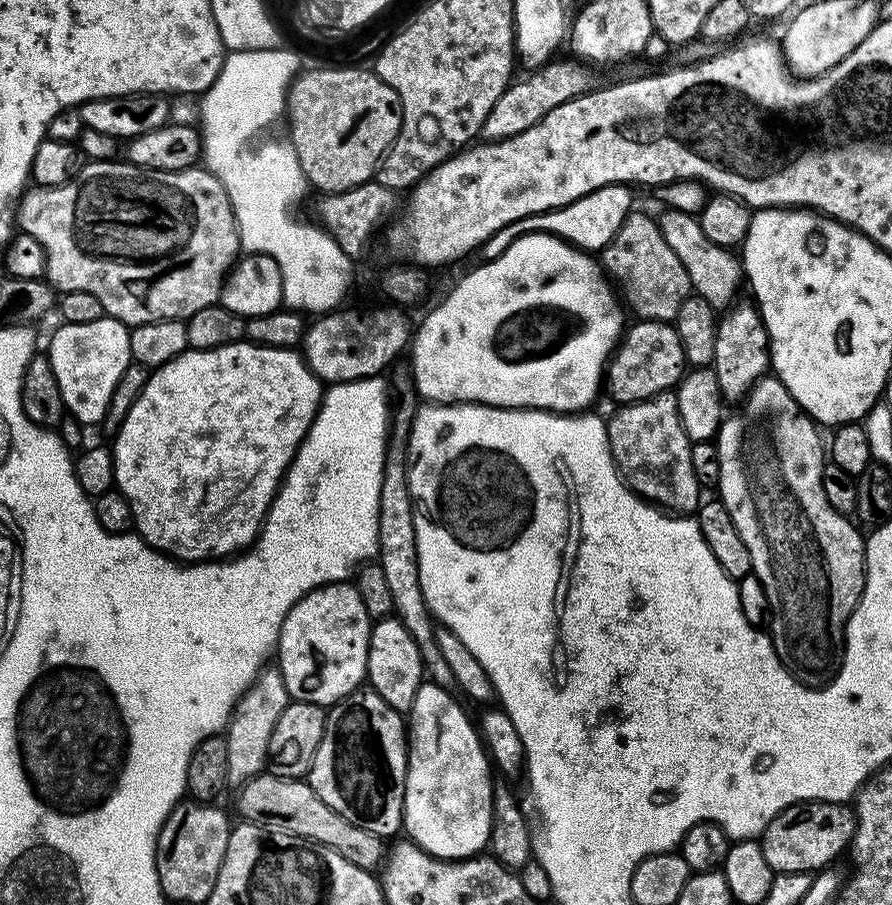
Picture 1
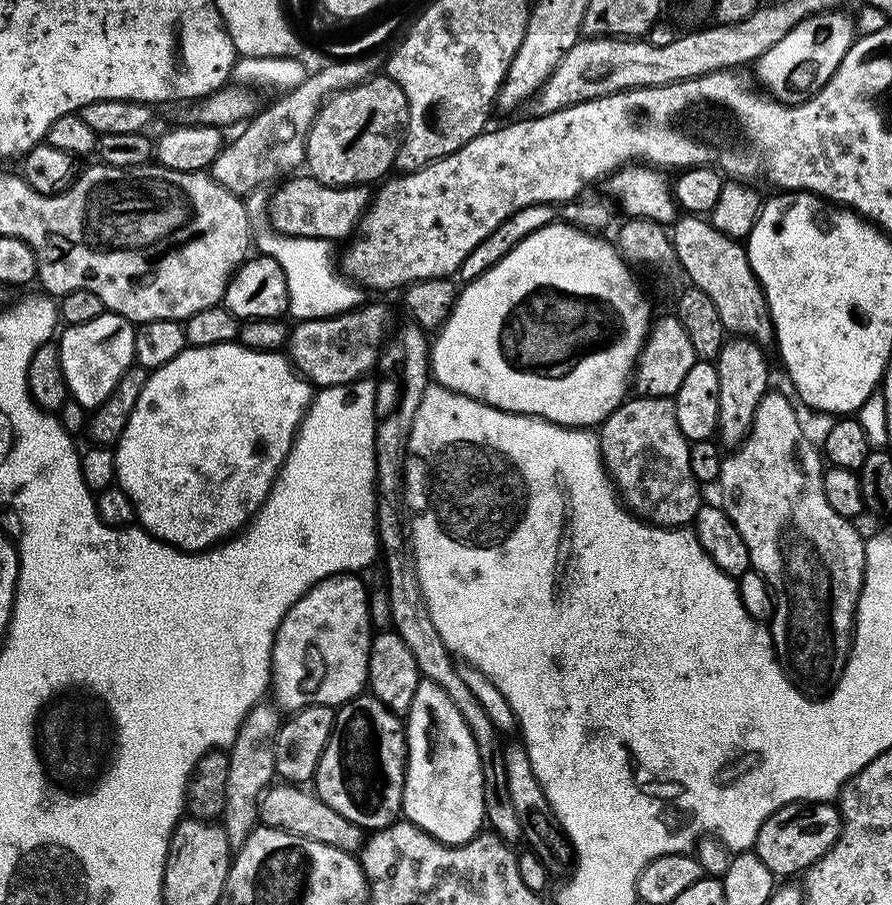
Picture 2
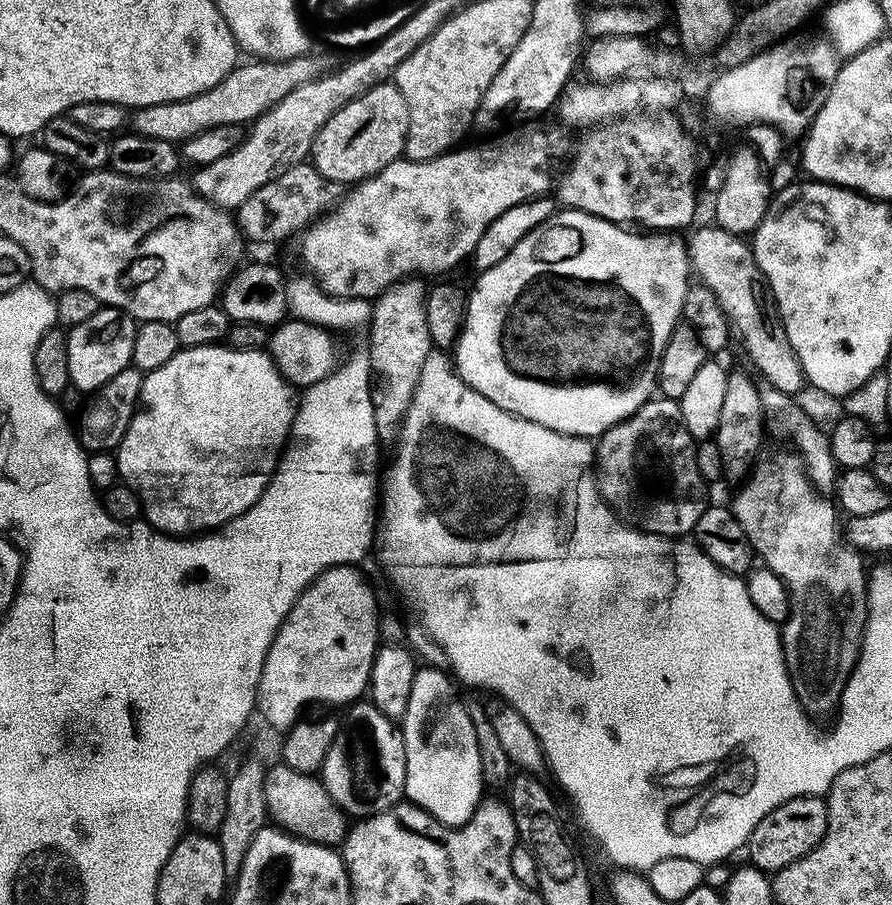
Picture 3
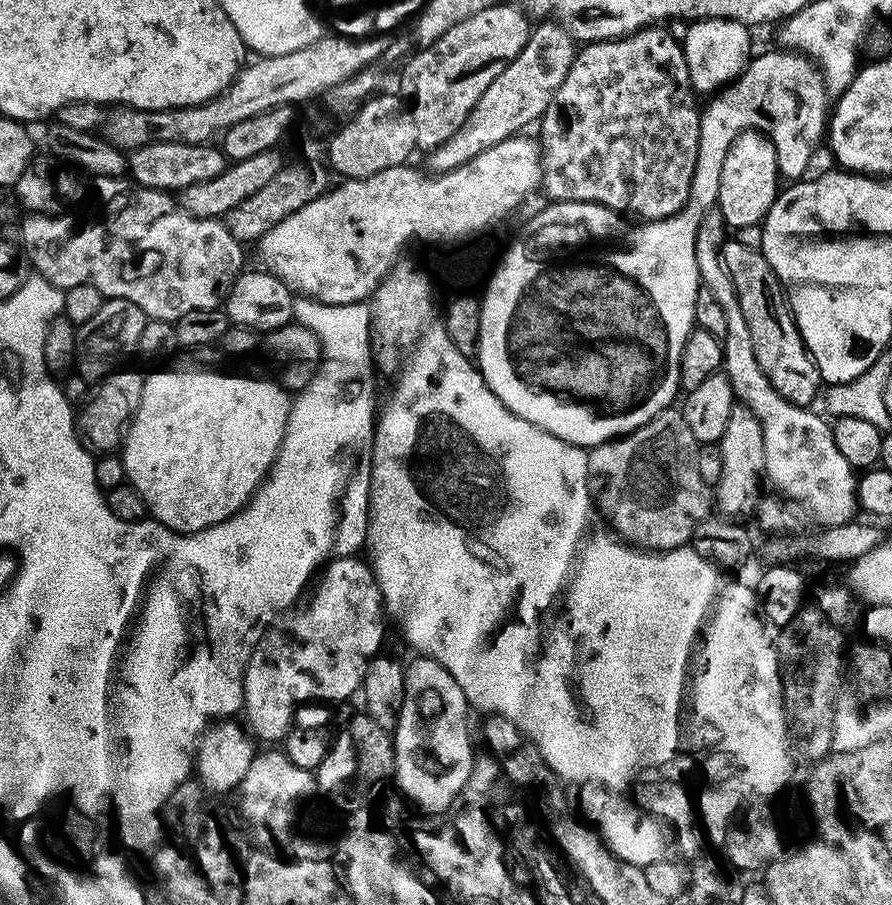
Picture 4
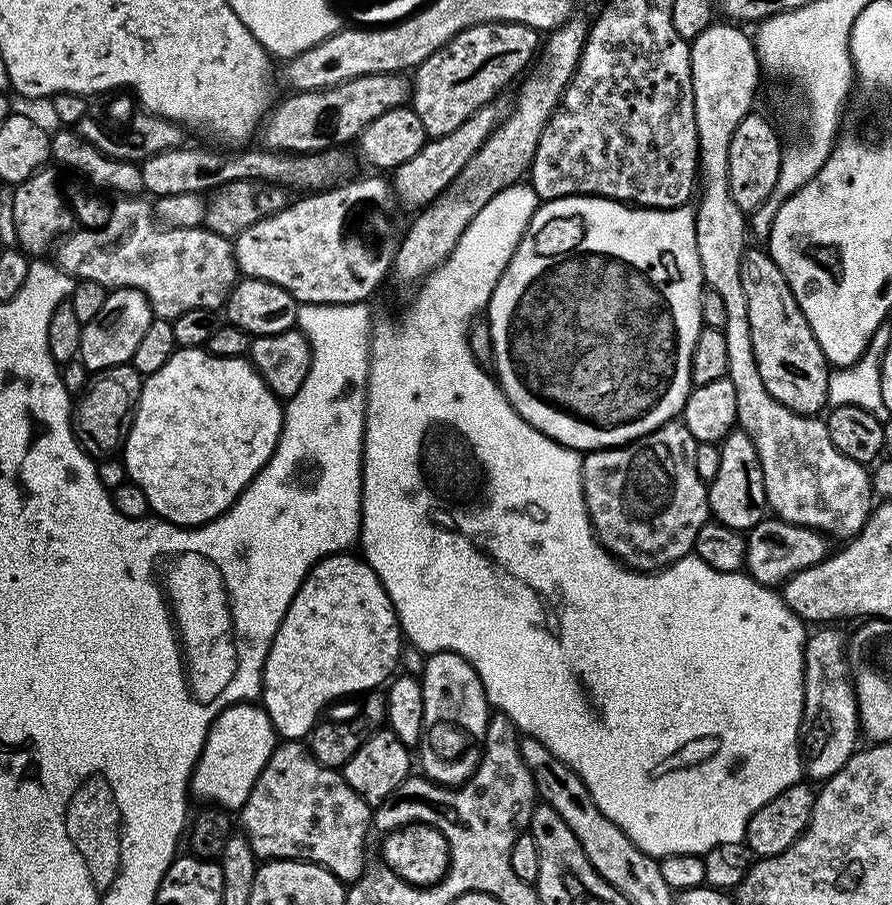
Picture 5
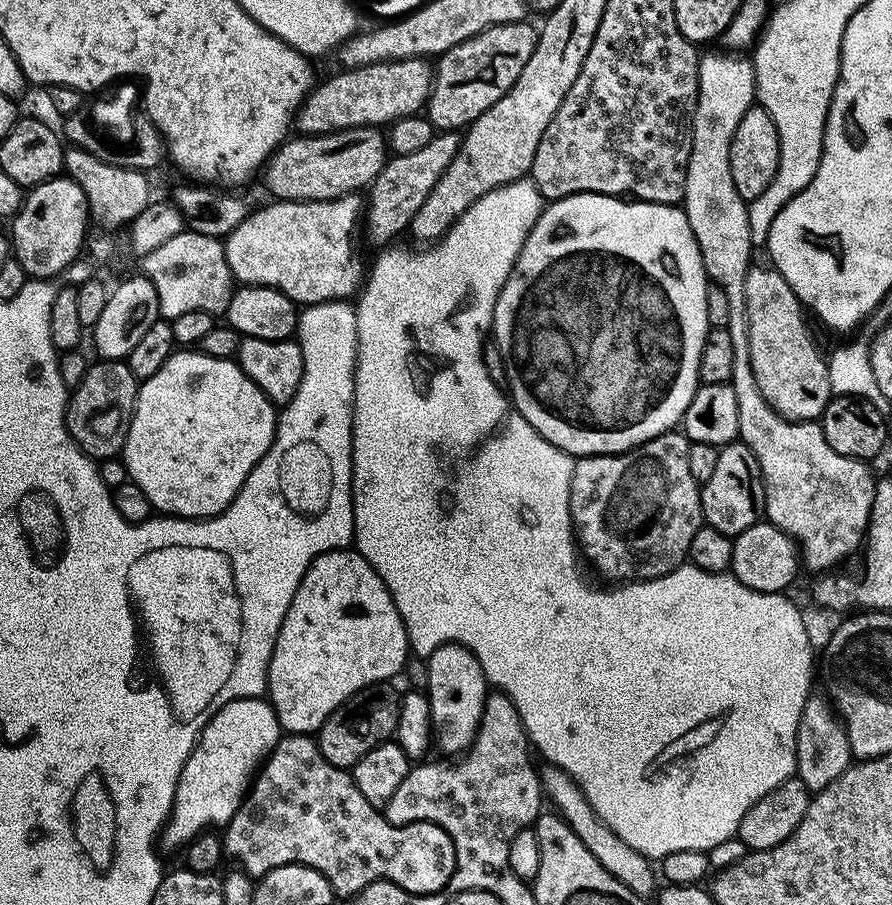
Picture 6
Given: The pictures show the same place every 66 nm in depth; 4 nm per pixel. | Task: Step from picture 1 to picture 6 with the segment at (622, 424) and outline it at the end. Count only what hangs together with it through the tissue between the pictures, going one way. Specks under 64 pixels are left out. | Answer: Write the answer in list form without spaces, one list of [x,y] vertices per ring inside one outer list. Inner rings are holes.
[[[673,430],[663,432],[662,435],[631,448],[629,452],[613,456],[581,456],[575,461],[572,469],[572,481],[570,482],[570,514],[572,515],[572,528],[576,531],[576,543],[583,559],[588,560],[605,576],[608,582],[639,582],[642,580],[653,580],[659,576],[670,574],[674,569],[681,567],[688,560],[690,542],[694,534],[704,524],[702,514],[702,502],[700,501],[701,485],[696,483],[694,474],[690,474],[690,458],[688,457],[689,439],[683,431]]]

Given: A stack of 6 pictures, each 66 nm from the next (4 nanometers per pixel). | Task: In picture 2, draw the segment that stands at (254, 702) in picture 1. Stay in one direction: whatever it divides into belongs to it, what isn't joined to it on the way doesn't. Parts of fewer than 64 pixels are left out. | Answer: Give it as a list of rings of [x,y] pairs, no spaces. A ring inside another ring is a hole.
[[[275,703],[255,704],[246,714],[234,742],[227,749],[228,773],[226,774],[226,806],[222,817],[224,833],[228,842],[239,846],[248,839],[253,828],[257,827],[260,815],[258,802],[264,789],[273,783],[276,776],[276,732],[282,723],[281,709]]]

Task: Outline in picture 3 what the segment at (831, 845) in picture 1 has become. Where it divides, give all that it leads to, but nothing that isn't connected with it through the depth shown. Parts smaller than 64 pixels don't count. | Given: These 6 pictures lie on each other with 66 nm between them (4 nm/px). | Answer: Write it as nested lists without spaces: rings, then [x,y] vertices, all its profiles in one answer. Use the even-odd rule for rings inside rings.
[[[799,796],[782,802],[782,806],[770,810],[770,814],[766,814],[750,834],[746,853],[752,859],[749,860],[751,867],[759,868],[765,874],[781,872],[790,866],[790,862],[798,862],[798,858],[810,854],[810,850],[822,842],[827,825],[828,802],[824,796]]]

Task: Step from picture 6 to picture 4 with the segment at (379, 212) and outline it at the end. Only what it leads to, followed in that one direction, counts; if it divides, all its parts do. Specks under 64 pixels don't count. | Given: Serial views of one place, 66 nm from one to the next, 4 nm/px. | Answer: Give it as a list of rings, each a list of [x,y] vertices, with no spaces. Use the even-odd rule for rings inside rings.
[[[559,23],[537,24],[540,25],[537,28],[535,25],[529,31],[526,46],[520,51],[518,58],[514,58],[510,66],[506,66],[506,70],[502,70],[502,74],[498,74],[498,78],[494,78],[490,86],[486,86],[482,98],[474,102],[474,110],[470,110],[466,122],[462,122],[462,126],[458,126],[458,130],[454,130],[454,134],[450,134],[446,142],[427,153],[429,173],[454,170],[478,158],[478,154],[490,150],[490,146],[498,146],[498,142],[523,133],[527,129],[524,127],[531,120],[533,123],[543,116],[558,86],[562,86],[578,48],[577,45],[572,45],[573,33],[560,27]]]

